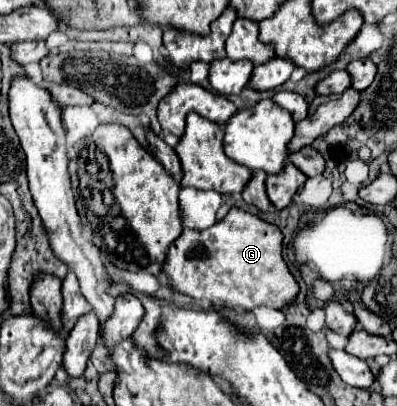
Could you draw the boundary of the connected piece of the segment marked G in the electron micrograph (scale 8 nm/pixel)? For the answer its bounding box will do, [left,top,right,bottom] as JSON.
[162,208,298,310]

